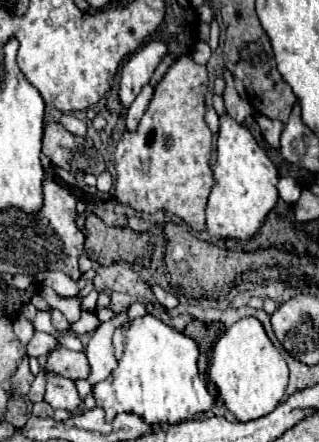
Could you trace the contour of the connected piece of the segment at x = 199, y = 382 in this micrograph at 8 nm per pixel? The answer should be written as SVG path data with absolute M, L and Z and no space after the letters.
M146 314L132 320L128 330L116 330L114 348L118 360L116 370L94 386L94 400L106 412L108 422L116 414L128 412L152 426L176 424L204 414L214 406L216 397L209 393L206 380L198 374L198 346L190 336Z

